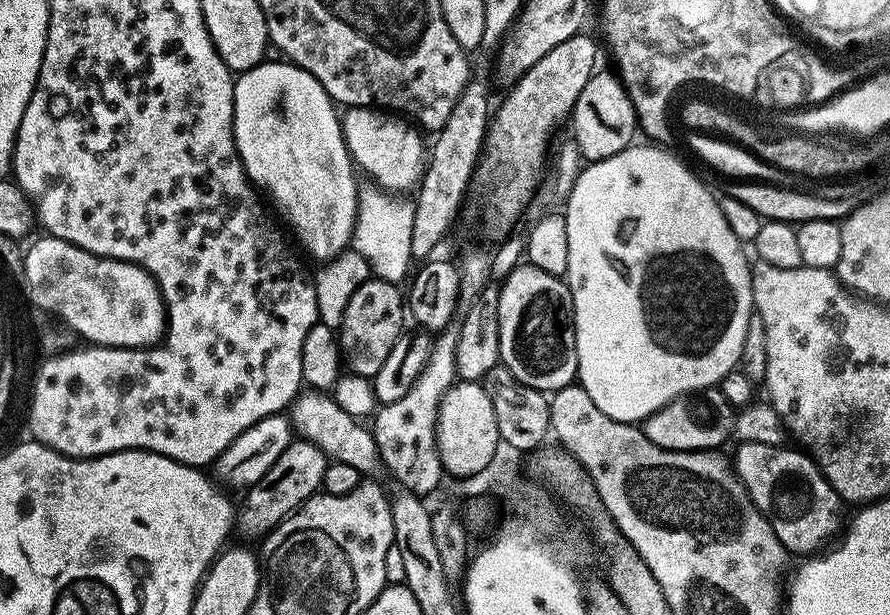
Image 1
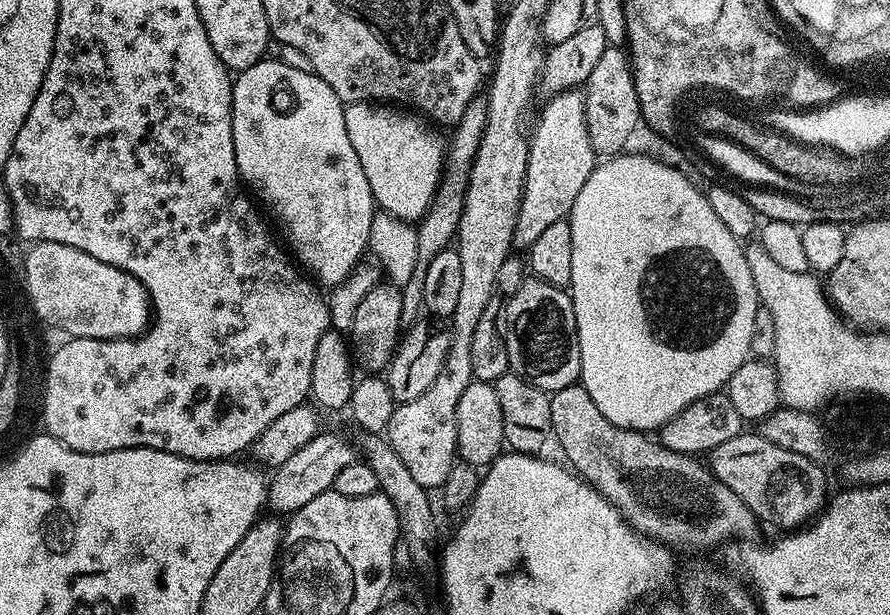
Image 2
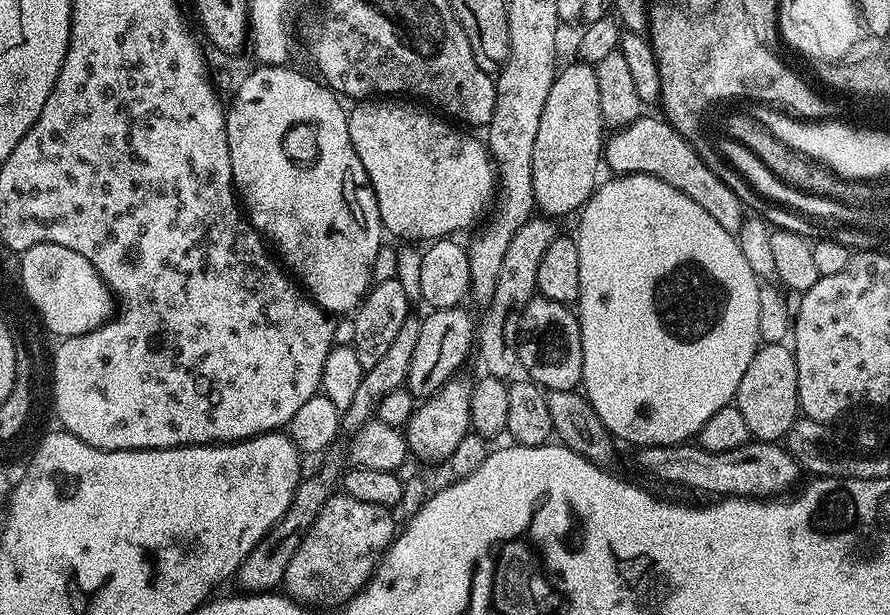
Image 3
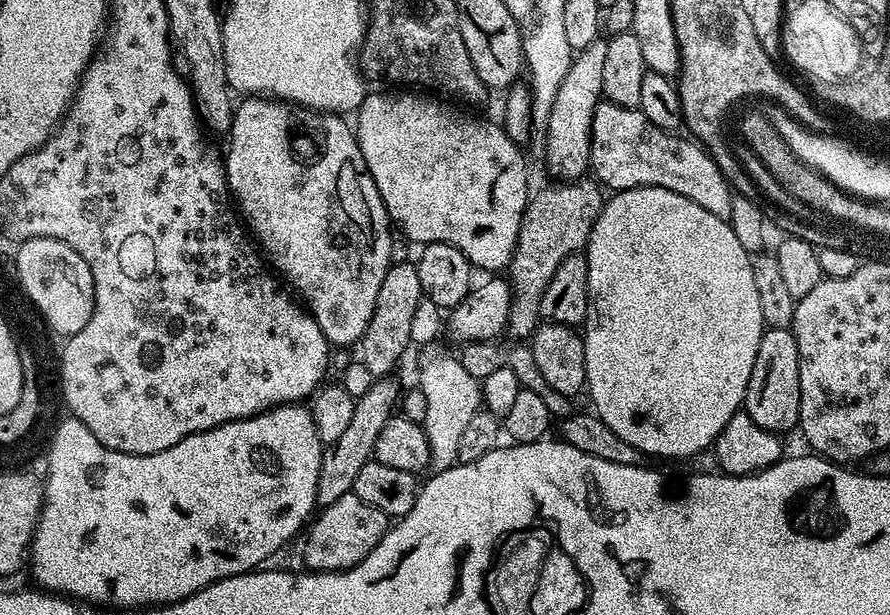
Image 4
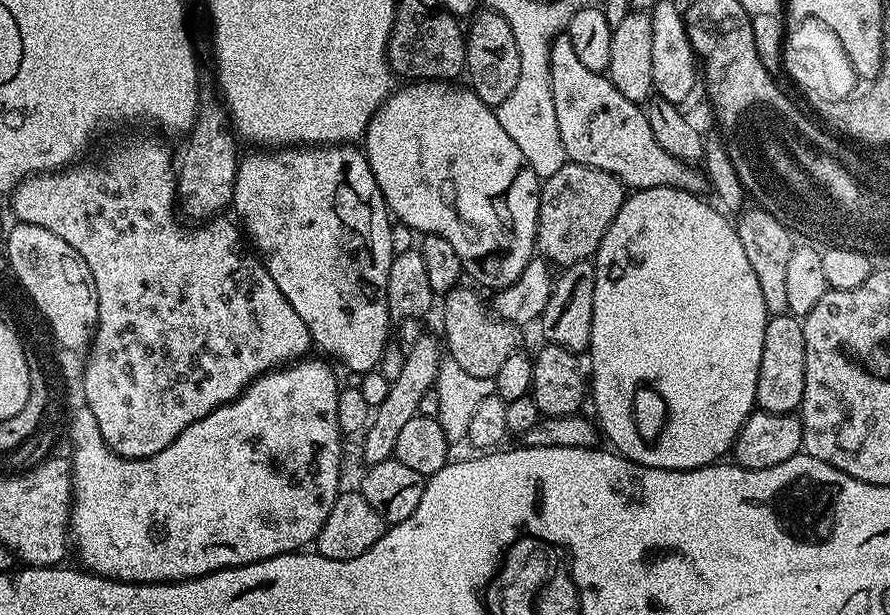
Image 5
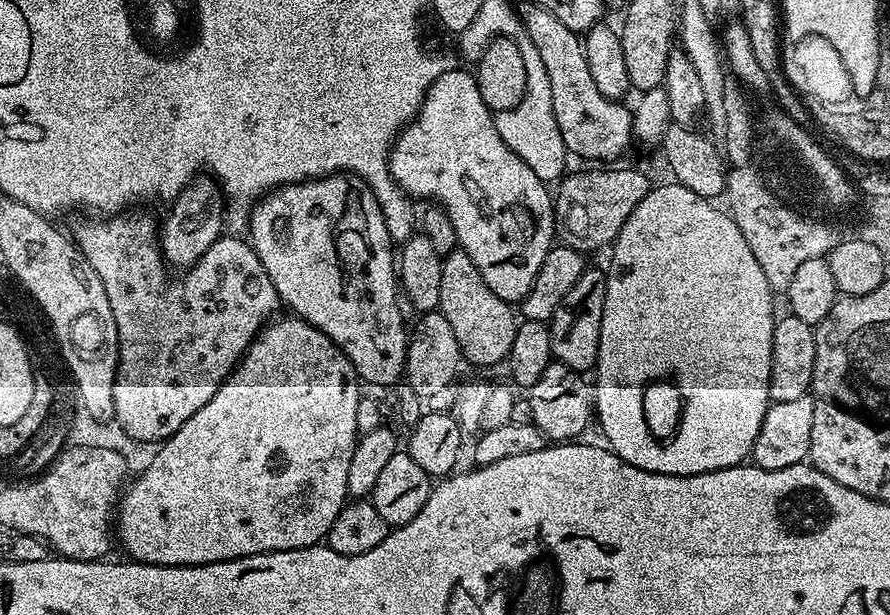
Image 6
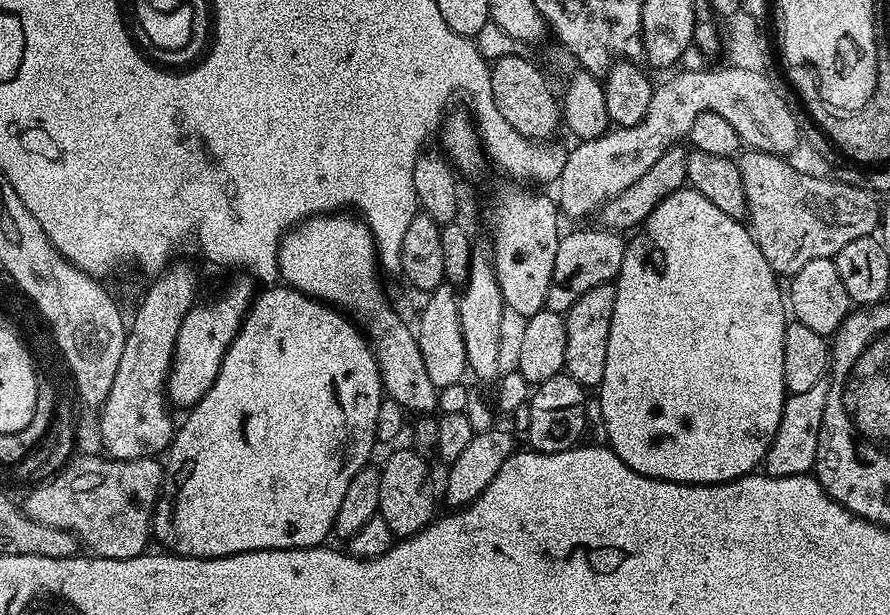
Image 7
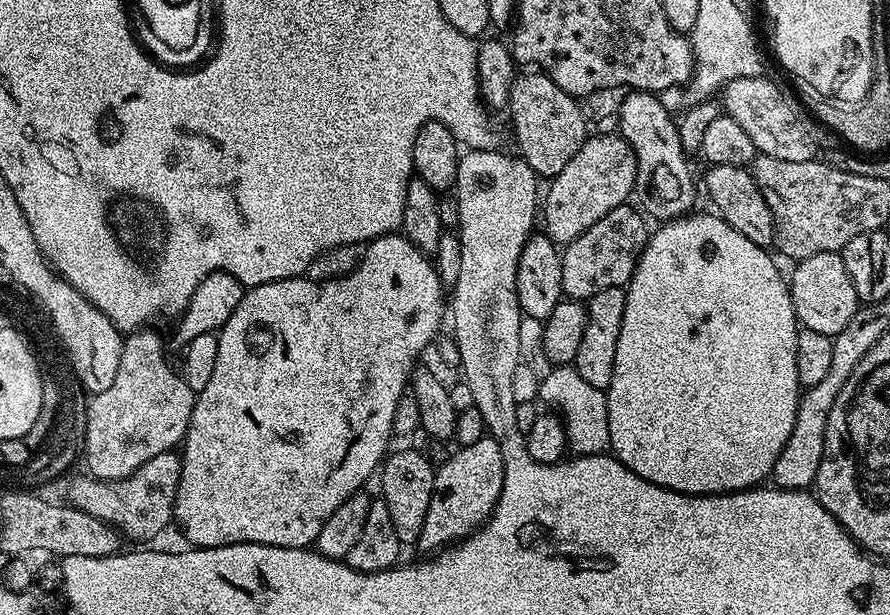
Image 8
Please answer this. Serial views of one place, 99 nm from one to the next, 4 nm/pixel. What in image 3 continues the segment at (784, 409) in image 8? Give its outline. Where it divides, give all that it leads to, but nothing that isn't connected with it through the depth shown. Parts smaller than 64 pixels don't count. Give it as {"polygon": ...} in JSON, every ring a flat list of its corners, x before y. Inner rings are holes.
{"polygon":[[616,174,608,179,612,180,605,184,603,181,580,208,580,225,574,231,578,246,578,319,584,367,582,392,592,403,592,409,604,427,617,441,625,440,631,446,683,444,691,441,702,430,702,426,714,414,718,414,718,410,729,407,735,401,739,382,761,343,758,330,758,290,762,284,746,263,735,235,722,230,722,226,718,226,718,222,714,222,714,218,710,218,710,214,706,214,698,202,694,202,694,198,686,198,682,190,674,190,674,186,646,174]]}

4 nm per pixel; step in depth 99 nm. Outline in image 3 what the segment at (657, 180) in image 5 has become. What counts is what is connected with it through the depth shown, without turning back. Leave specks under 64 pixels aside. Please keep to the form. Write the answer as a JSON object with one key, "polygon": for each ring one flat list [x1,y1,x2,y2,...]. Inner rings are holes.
{"polygon":[[659,115,641,116,634,122,627,124,625,128,615,129,603,141,603,163,609,168,609,173,622,176,633,176,634,174,646,174,674,186,674,190,682,190,686,198,694,198,722,230,733,234,740,231,742,222,746,219,746,208,740,203,740,197,734,190,726,186,682,134,678,134,667,120]]}

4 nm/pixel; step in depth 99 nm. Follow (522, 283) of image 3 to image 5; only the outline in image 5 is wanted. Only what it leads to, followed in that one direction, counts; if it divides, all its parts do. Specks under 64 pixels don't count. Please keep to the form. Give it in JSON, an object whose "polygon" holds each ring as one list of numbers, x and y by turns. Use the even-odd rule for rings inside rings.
{"polygon":[[566,162,558,174,546,177,540,190,536,227,539,255,560,270,569,268,574,262,592,260,625,195,626,185,614,174,606,174,606,170,594,166]]}

